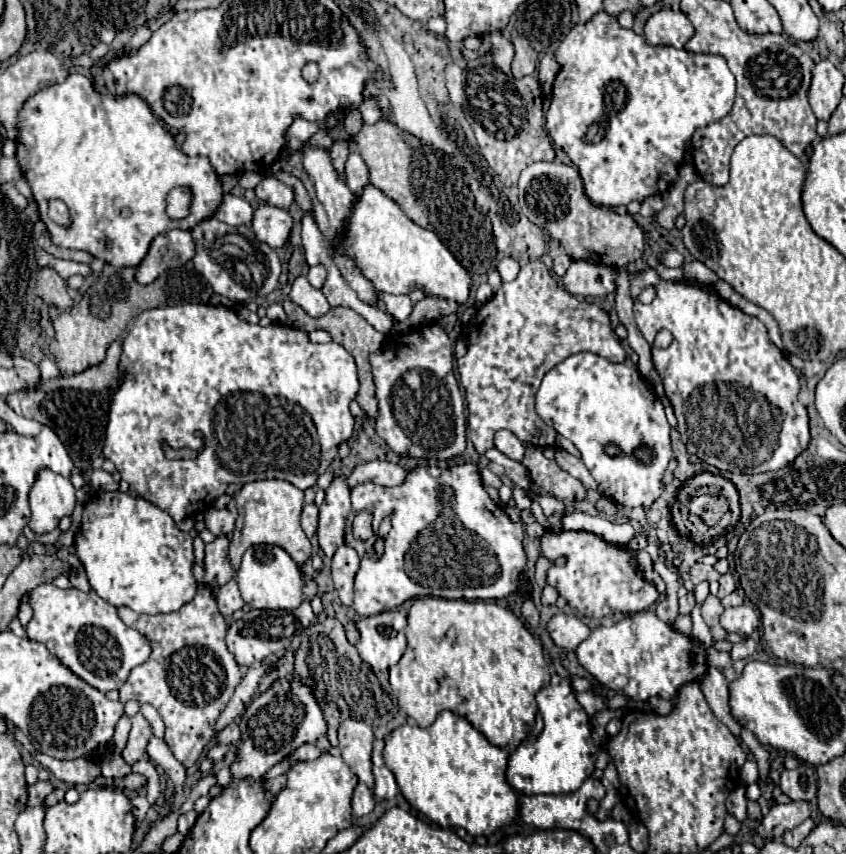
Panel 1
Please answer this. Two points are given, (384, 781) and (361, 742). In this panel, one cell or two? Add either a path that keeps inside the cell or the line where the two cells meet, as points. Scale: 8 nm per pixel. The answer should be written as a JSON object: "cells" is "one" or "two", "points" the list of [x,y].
{"cells":"two","points":[[372,789],[374,787],[374,775],[372,772],[371,755],[375,739]]}

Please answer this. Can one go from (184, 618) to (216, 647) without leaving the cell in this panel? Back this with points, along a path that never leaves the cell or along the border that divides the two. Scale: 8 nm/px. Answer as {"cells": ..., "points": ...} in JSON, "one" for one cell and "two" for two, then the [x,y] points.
{"cells":"one","points":[[208,626]]}

